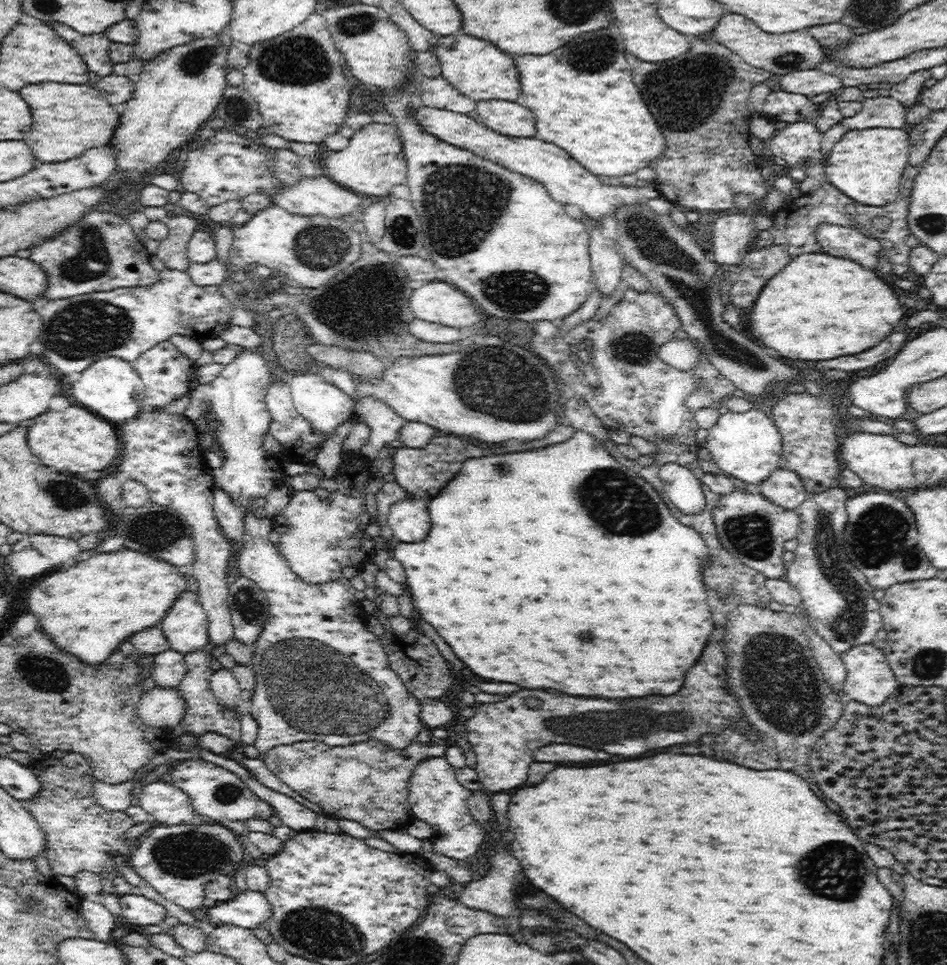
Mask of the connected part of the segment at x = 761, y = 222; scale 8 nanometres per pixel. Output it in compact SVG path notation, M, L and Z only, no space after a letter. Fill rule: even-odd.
M731 212L729 215L725 215L716 219L711 228L712 232L712 246L714 263L717 267L722 265L734 265L741 267L743 258L741 254L746 252L746 247L751 243L754 243L756 237L754 232L760 232L760 230L766 230L772 226L774 219L770 215L766 214L746 214L746 212Z

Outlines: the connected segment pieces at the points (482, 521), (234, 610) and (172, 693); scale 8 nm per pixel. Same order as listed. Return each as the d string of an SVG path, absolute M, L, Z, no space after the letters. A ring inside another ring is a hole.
M576 430L565 442L530 452L470 458L464 462L460 474L428 506L432 514L432 530L428 538L424 538L424 542L414 544L398 541L394 548L394 558L406 568L408 588L414 596L420 616L436 628L436 632L452 646L454 654L464 660L464 664L472 672L488 680L512 682L520 688L550 688L572 696L668 696L676 694L682 688L688 668L700 658L714 630L714 620L706 604L706 592L700 570L704 560L709 562L708 547L699 532L682 524L671 513L664 499L641 477L638 469L621 465L608 452L606 445L592 436L592 433Z
M244 576L229 584L227 603L232 616L234 638L242 644L255 644L270 617L266 593Z
M154 689L144 693L138 703L141 722L152 728L179 731L185 713L185 702L178 689Z

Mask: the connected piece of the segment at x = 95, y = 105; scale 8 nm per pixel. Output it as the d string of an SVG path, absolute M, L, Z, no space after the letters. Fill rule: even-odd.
M30 84L20 90L32 110L32 130L23 139L42 163L62 163L79 158L90 149L108 145L119 124L120 109L106 100L96 87L86 84Z

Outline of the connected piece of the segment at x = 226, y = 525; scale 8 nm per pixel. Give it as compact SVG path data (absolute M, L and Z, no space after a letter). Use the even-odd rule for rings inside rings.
M213 489L213 512L215 513L220 531L228 540L241 540L244 534L244 516L246 507L236 505L228 493L222 489Z

